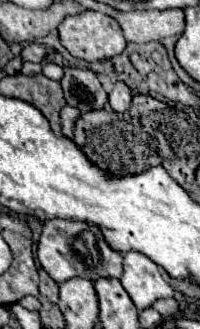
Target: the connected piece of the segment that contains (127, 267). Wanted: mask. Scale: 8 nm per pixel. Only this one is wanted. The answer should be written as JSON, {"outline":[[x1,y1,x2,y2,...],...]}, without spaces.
{"outline":[[138,251,124,255,124,275,120,283,140,311,150,307,156,299,174,297,174,289,164,281,160,267]]}

